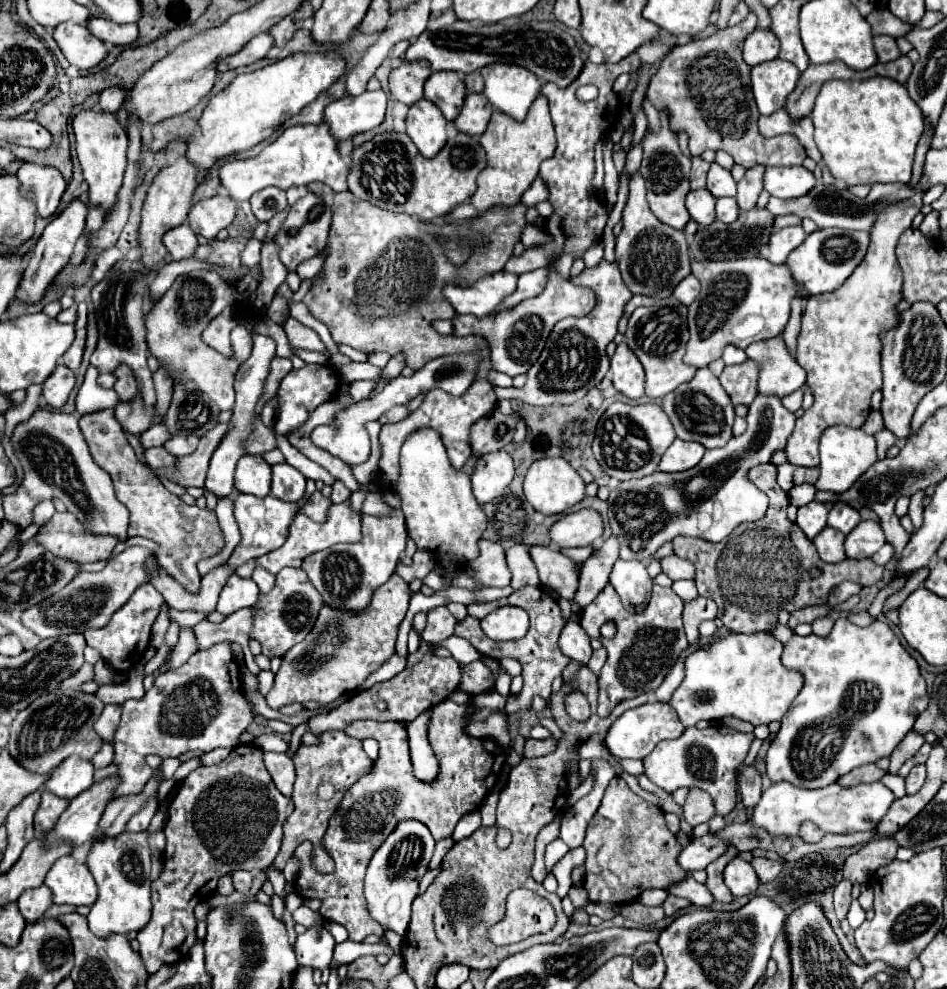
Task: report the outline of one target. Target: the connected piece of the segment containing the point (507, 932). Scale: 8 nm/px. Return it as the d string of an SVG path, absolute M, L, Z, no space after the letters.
M515 889L506 900L505 923L495 923L491 927L489 939L495 945L509 945L517 943L525 937L545 933L556 922L553 905L527 889Z

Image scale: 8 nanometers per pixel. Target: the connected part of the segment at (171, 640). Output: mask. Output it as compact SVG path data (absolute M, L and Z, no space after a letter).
M172 621L170 623L170 626L167 630L166 636L165 636L165 640L164 640L164 644L166 646L169 647L169 653L166 656L166 660L170 657L170 654L172 652L172 650L175 648L178 638L179 638L179 632L180 632L180 628L177 625L177 623L175 623L174 621Z

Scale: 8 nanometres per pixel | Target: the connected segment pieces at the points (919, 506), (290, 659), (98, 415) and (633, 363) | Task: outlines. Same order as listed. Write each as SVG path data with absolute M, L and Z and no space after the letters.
M919 491L911 497L911 505L909 505L909 517L915 525L915 529L919 529L919 525L923 523L923 499L925 499L925 491Z
M397 573L375 589L371 605L367 605L363 613L353 615L345 609L331 609L329 605L323 605L311 633L283 655L273 689L267 693L267 705L271 709L281 709L289 703L303 703L306 709L313 710L322 707L320 703L336 699L332 704L336 703L337 708L345 701L347 691L363 685L365 679L395 653L397 629L407 607L409 585Z
M101 409L95 413L83 415L79 419L79 427L89 445L93 461L111 475L115 485L115 495L119 497L119 501L123 501L123 505L131 513L129 531L127 531L129 537L139 535L159 543L161 545L161 549L157 551L159 563L167 569L167 573L175 581L179 581L187 591L195 593L201 581L197 563L201 559L209 559L217 555L225 545L223 531L219 527L215 511L199 509L197 505L183 503L157 477L153 477L151 469L137 459L133 447L125 439L125 433L119 421L115 421L113 409Z
M619 343L615 349L615 355L611 357L611 375L613 375L613 385L619 389L625 397L639 399L643 395L643 385L645 385L645 373L643 365L627 349L627 343Z

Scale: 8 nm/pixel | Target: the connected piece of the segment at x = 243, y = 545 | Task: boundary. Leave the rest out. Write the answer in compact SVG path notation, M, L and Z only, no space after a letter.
M307 479L306 493L303 501L300 503L285 503L285 501L279 501L277 497L271 497L271 495L259 499L259 497L255 497L255 495L237 493L235 499L233 499L233 505L235 505L233 515L235 515L235 519L237 519L239 531L241 531L241 541L239 541L239 545L235 547L233 555L229 557L227 565L231 565L231 569L237 569L239 565L247 563L249 559L257 559L257 557L261 557L261 555L265 555L265 553L275 551L277 547L281 547L283 541L285 541L285 537L287 537L287 529L289 529L293 517L301 512L303 503L305 503L313 494L313 491L316 490L315 482Z

